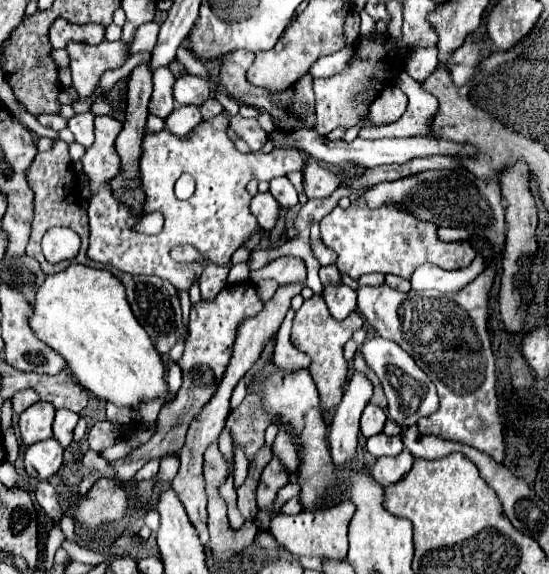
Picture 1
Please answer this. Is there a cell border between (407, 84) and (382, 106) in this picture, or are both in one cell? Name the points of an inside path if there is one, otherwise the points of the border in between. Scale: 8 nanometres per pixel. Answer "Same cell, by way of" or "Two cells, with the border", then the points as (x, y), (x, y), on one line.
Two cells, with the border (376, 126), (385, 126), (385, 124), (397, 122), (407, 111), (408, 97), (394, 84)

